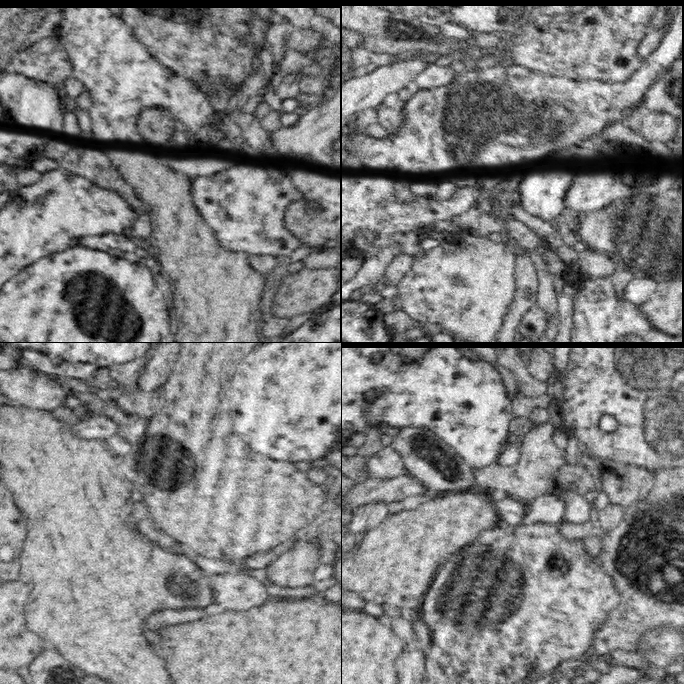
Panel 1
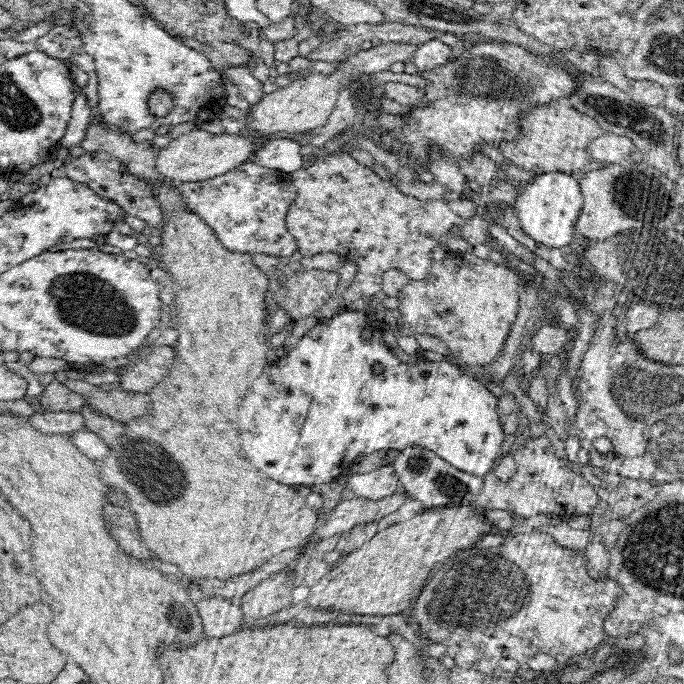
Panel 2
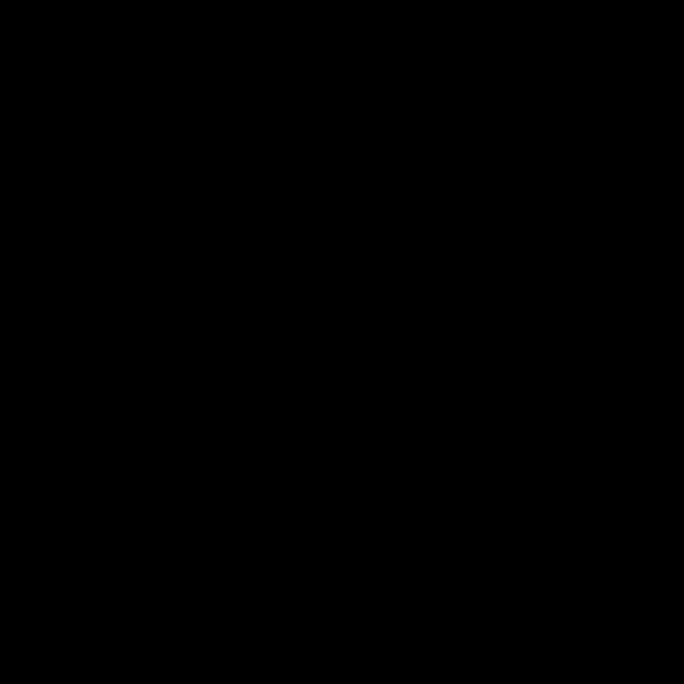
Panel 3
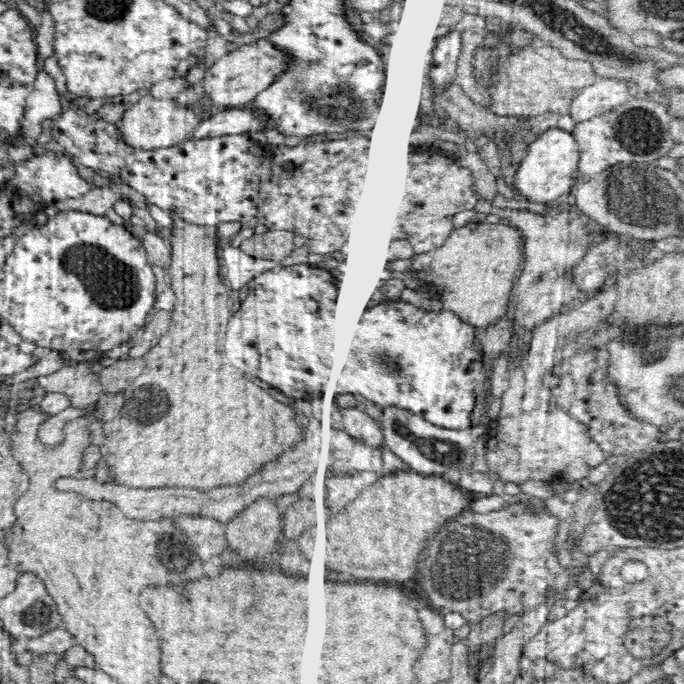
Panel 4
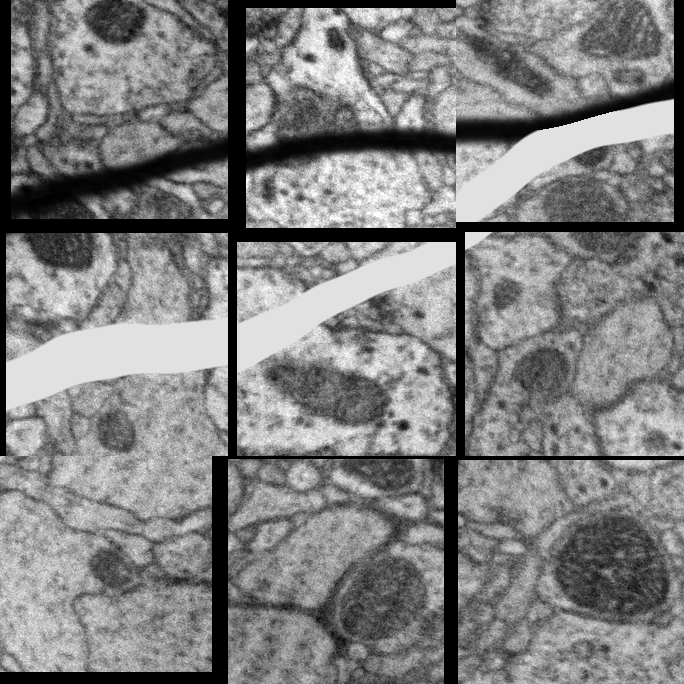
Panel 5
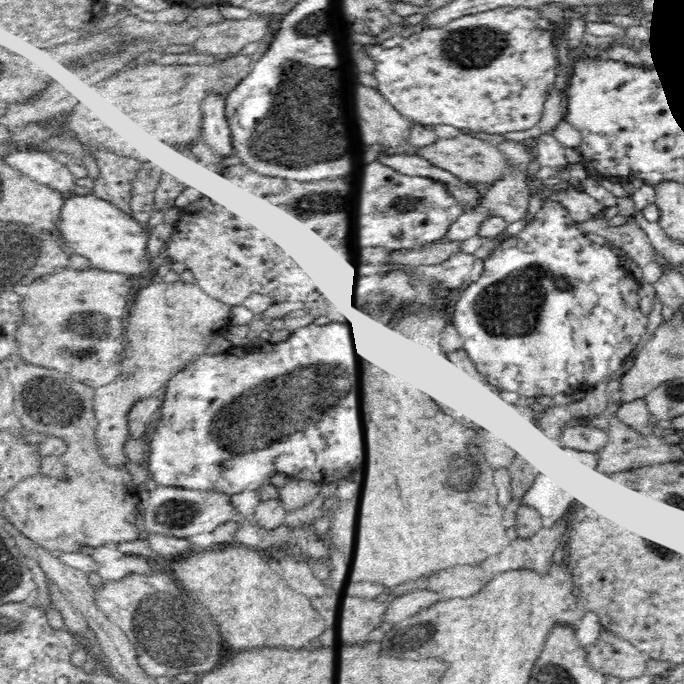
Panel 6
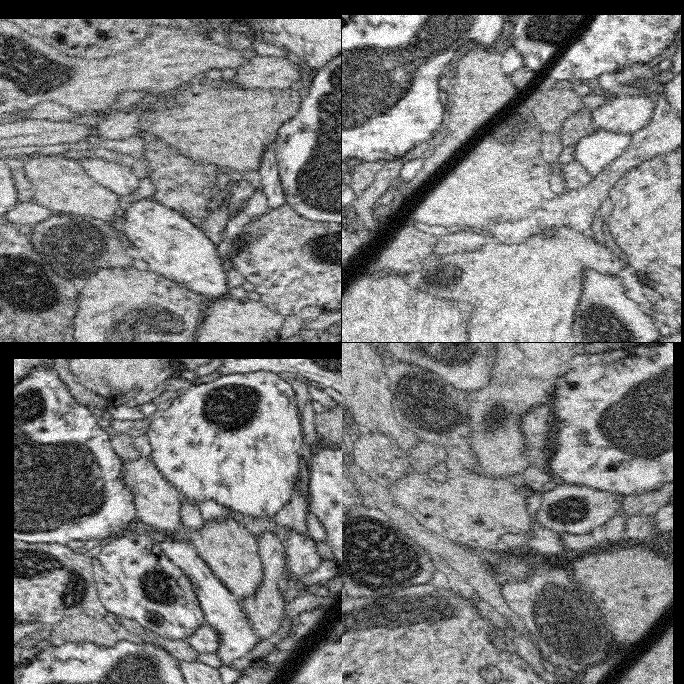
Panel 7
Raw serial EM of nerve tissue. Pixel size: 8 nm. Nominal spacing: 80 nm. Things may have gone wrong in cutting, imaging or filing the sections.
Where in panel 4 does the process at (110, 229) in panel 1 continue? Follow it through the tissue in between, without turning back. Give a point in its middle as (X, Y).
(55, 177)

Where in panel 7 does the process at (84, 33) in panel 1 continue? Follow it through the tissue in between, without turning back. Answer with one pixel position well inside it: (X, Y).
(246, 431)

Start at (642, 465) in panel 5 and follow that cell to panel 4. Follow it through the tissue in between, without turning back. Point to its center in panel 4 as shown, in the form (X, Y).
(677, 375)

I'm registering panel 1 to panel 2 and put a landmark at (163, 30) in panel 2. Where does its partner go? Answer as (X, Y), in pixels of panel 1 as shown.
(154, 54)

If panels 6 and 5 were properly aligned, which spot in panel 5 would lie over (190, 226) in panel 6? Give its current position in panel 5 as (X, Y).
(409, 168)

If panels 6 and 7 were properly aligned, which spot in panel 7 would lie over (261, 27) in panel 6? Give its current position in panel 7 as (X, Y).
(306, 68)

